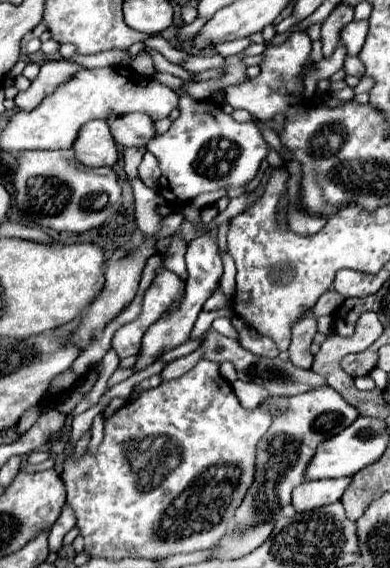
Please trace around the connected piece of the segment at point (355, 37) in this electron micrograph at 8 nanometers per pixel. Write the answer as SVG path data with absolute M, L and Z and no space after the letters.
M350 21L340 31L340 43L346 47L348 55L358 55L368 33L368 21Z

